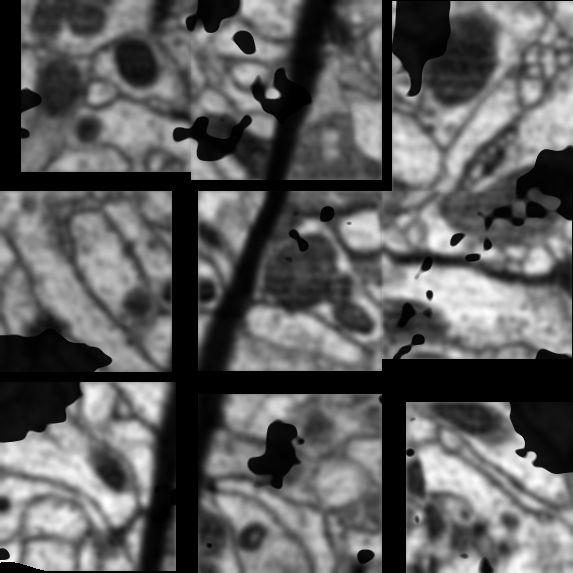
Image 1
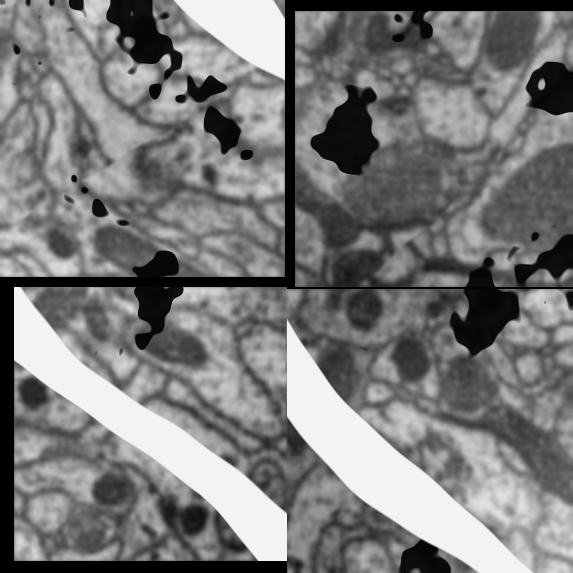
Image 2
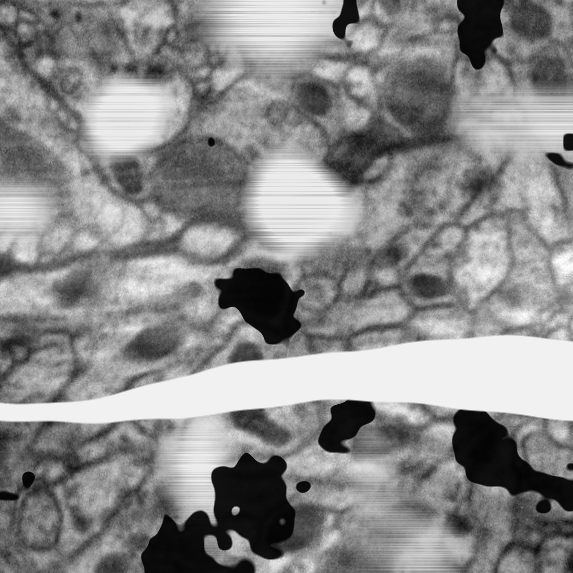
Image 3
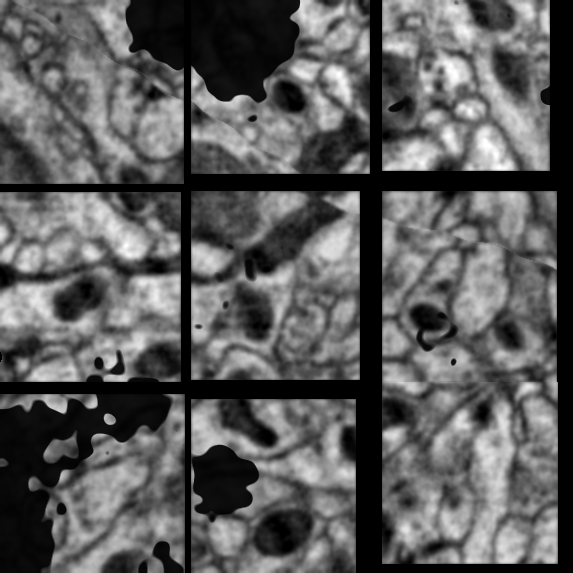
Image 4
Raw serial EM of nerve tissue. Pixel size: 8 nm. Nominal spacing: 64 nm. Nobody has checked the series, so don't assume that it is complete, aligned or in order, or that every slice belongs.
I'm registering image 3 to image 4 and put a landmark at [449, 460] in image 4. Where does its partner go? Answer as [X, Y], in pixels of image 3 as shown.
[452, 487]

